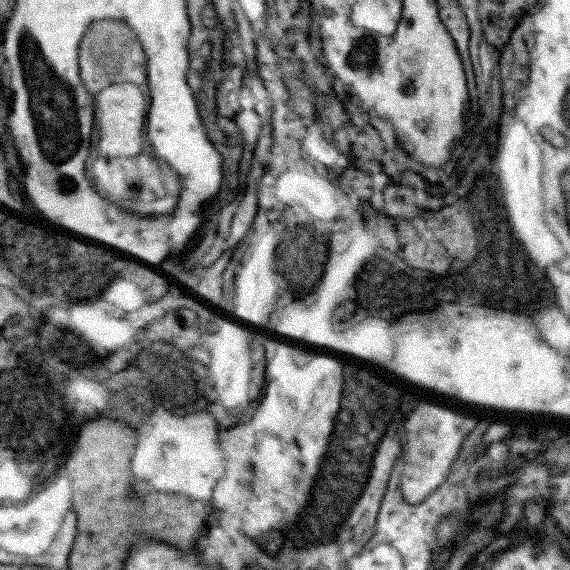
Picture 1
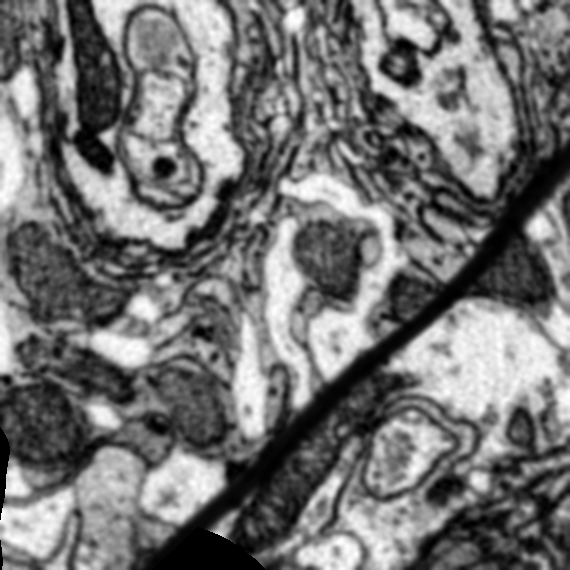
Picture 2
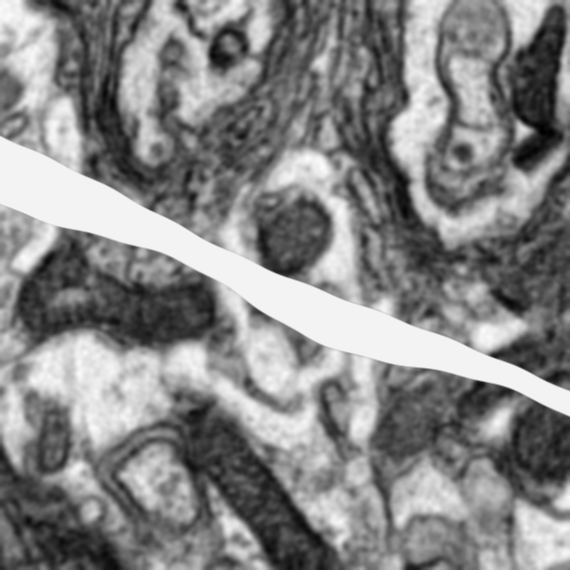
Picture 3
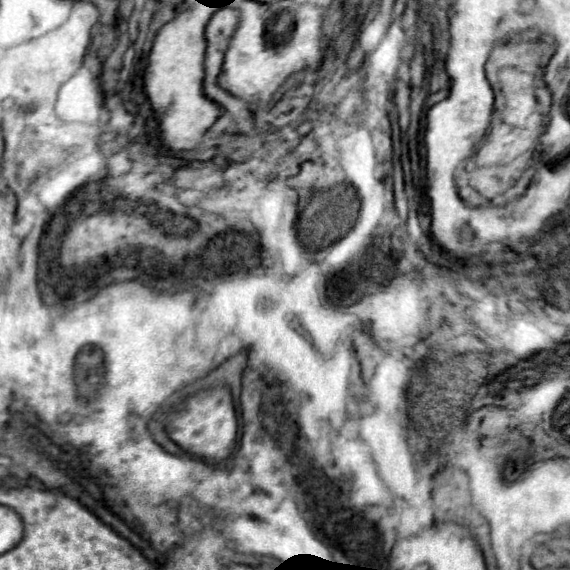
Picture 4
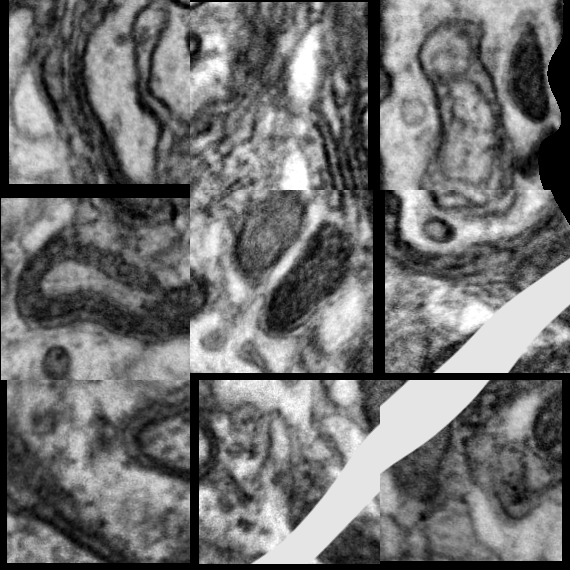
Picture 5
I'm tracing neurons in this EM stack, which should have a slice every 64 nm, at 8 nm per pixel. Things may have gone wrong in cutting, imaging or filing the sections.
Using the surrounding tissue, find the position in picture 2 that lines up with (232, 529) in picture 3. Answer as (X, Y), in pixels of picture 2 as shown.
(326, 496)

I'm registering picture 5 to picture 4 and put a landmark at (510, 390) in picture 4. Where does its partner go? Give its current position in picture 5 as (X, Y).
(484, 404)

